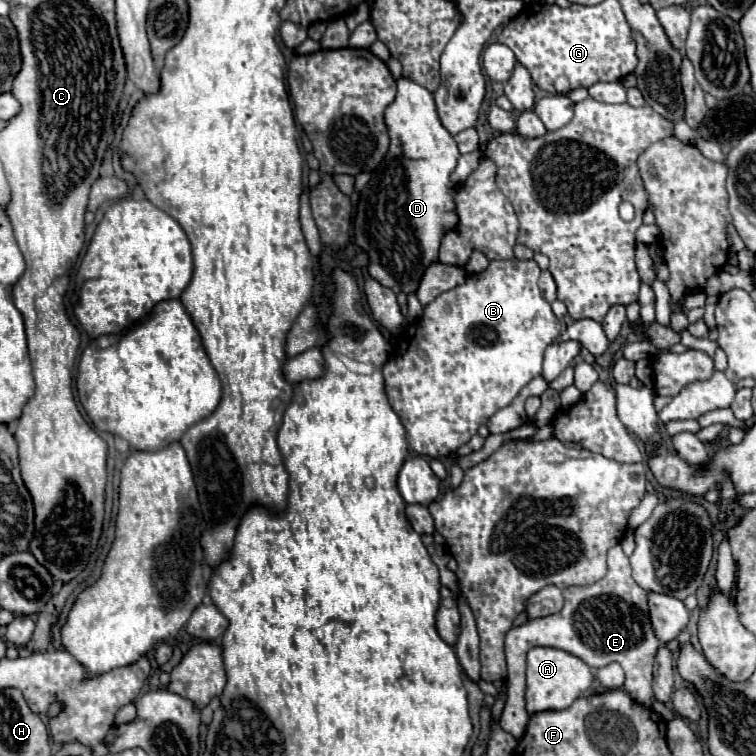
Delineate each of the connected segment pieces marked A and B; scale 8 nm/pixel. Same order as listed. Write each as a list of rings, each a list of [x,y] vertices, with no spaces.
[[[533,647],[527,653],[527,711],[533,715],[547,709],[567,709],[581,693],[591,687],[593,679],[595,671],[579,657],[553,647]]]
[[[491,261],[483,273],[469,275],[465,285],[441,293],[423,309],[421,319],[405,329],[399,355],[385,363],[383,377],[389,403],[399,415],[409,445],[417,455],[447,457],[465,445],[493,413],[507,407],[533,377],[541,375],[543,353],[561,327],[537,287],[539,273],[541,269],[535,261]]]

